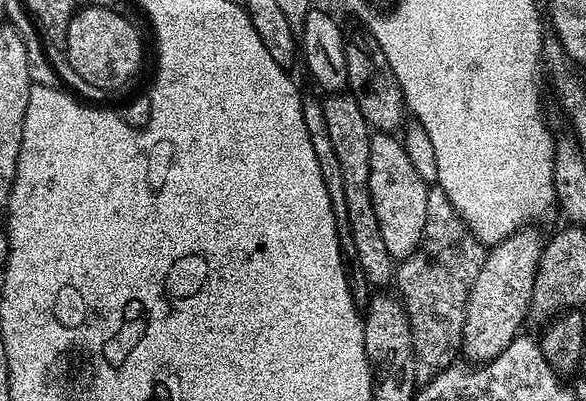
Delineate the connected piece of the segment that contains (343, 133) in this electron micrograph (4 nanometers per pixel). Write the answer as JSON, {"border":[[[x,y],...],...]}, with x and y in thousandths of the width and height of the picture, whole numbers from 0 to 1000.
{"border":[[[585,224],[558,237],[548,257],[555,309],[560,312],[561,342],[567,349],[568,382],[580,404],[589,511],[594,514],[594,564],[597,566],[594,606],[604,616],[602,646],[611,648],[609,666],[625,691],[626,708],[645,723],[657,721],[652,716],[664,698],[667,706],[674,696],[676,653],[669,633],[662,633],[662,613],[655,613],[655,594],[648,584],[648,554],[642,554],[642,524],[635,514],[635,474],[628,464],[628,434],[635,434],[631,307],[621,294],[614,264],[608,264],[608,244],[599,239],[596,227]]]}

